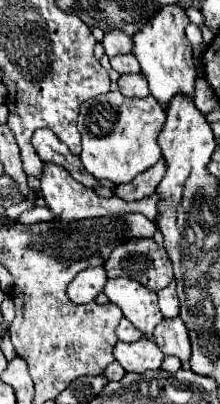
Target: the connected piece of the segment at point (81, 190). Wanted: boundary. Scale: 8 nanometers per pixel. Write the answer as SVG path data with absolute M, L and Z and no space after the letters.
M44 163L42 167L42 175L40 175L40 189L42 189L42 197L48 203L48 209L60 219L60 221L78 221L78 219L94 219L94 217L118 217L118 215L126 215L126 213L142 213L144 217L148 217L150 221L156 221L160 217L160 209L158 209L158 193L152 193L140 201L124 201L116 195L112 197L100 197L94 193L94 189L80 185L76 179L72 179L72 175L68 175L64 171L64 167L56 165L56 163Z

